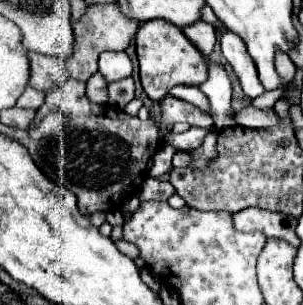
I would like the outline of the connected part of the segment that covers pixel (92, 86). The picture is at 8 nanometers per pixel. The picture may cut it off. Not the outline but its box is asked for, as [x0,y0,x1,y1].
[87,71,107,105]

